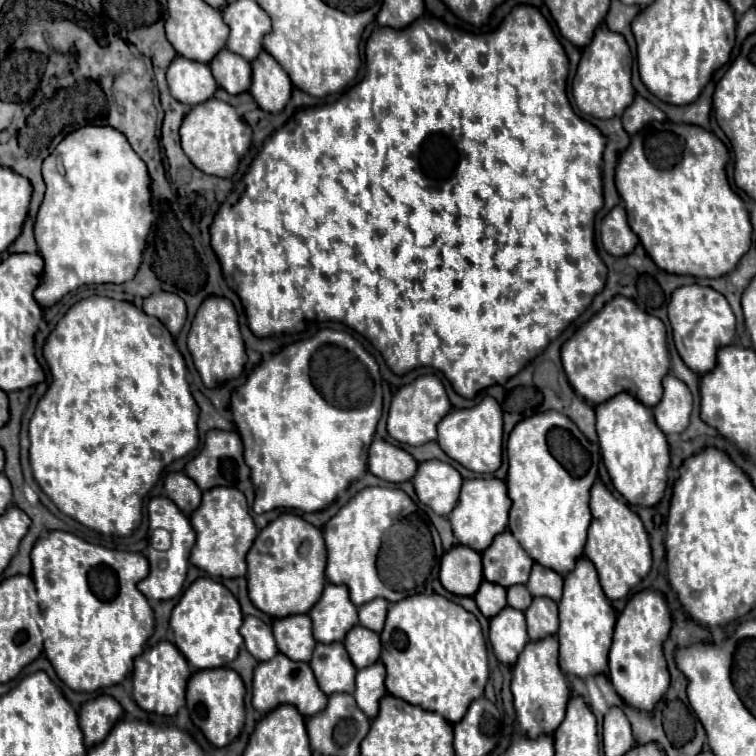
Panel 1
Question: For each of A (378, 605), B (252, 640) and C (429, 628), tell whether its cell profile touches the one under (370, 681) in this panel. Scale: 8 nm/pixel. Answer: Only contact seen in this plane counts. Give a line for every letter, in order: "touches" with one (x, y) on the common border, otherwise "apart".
A: apart
B: apart
C: touches (385, 675)

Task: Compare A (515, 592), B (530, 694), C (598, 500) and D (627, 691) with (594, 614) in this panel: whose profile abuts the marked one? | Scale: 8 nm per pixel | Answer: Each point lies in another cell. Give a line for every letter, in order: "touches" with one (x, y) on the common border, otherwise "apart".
A: apart
B: touches (558, 658)
C: touches (598, 578)
D: touches (611, 643)

